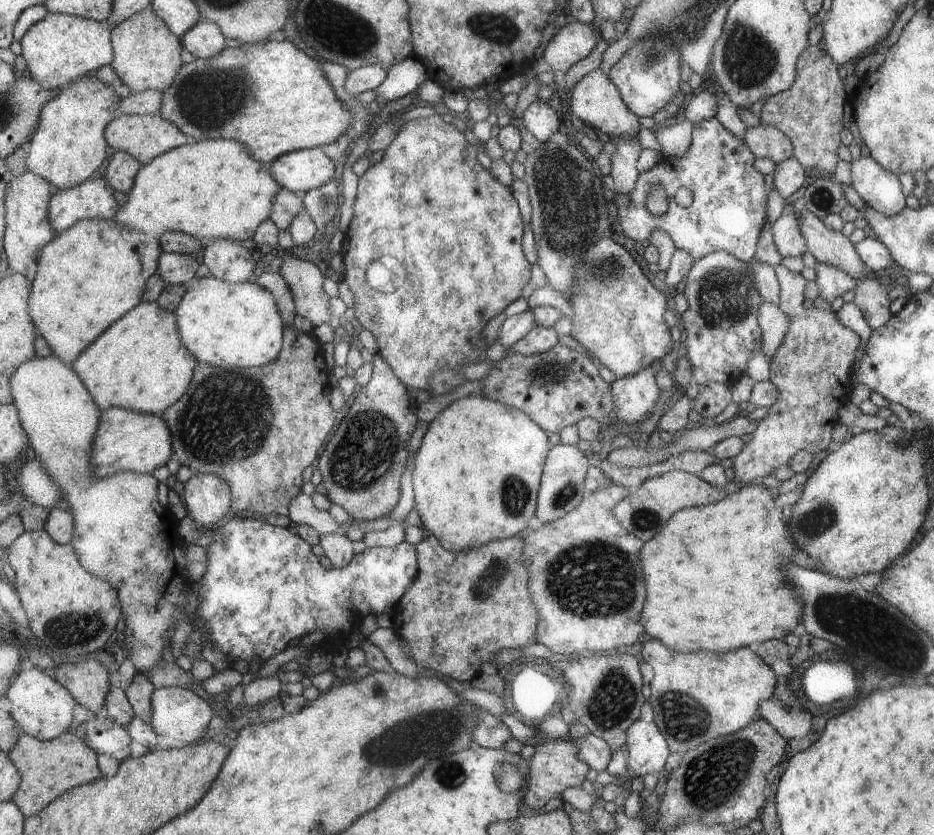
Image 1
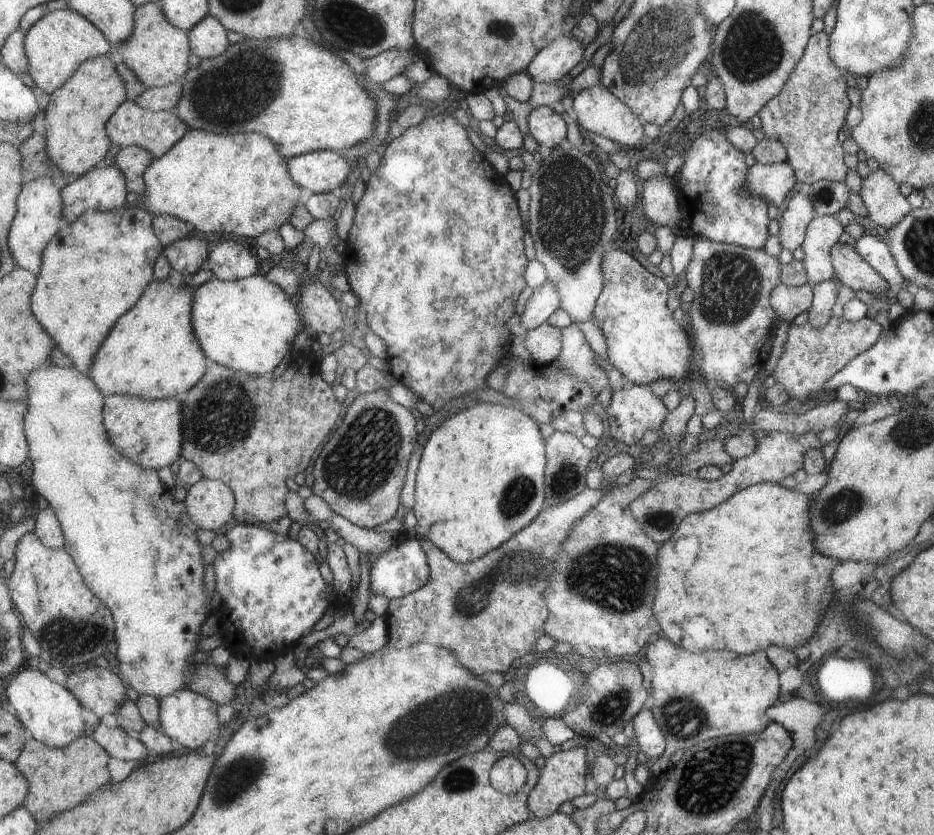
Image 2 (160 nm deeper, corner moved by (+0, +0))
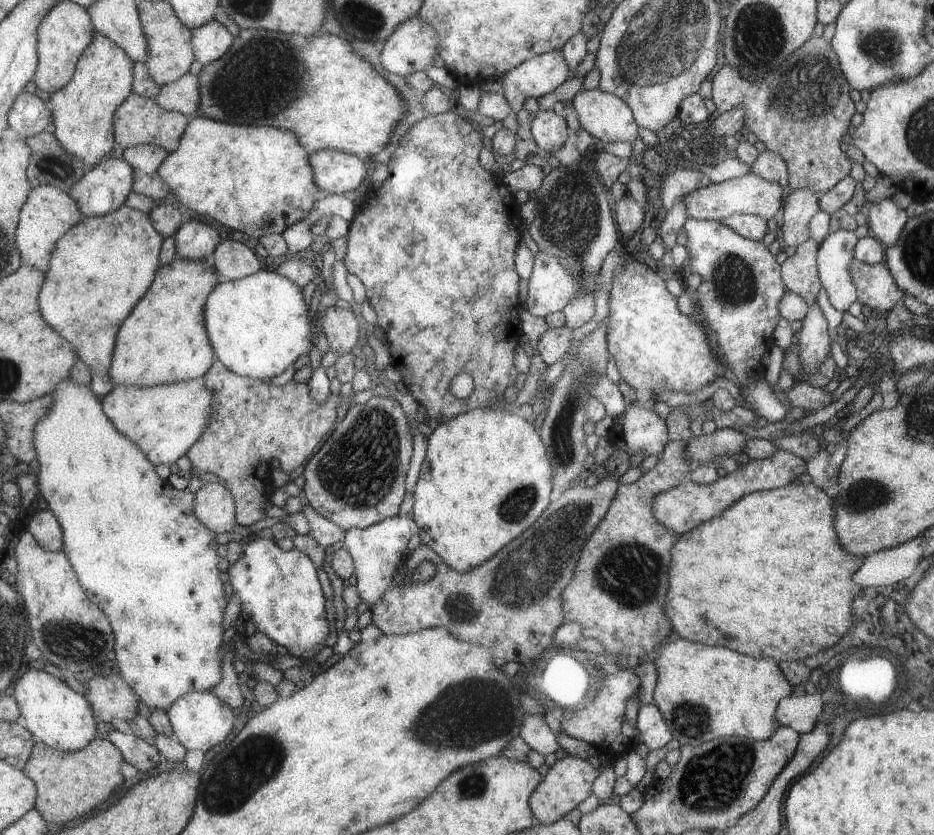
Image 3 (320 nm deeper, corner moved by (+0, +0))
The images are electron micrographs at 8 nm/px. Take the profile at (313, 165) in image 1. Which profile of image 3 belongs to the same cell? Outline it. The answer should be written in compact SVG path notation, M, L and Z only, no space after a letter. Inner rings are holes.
M323 149L312 153L311 164L315 178L324 194L349 193L356 190L363 181L367 181L368 162L359 160L353 153Z

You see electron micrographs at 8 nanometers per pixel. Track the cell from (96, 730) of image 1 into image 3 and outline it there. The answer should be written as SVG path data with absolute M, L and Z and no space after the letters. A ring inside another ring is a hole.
M113 730L109 734L109 740L121 750L126 761L142 773L147 774L149 770L153 770L159 762L165 759L154 744L133 733L124 734Z

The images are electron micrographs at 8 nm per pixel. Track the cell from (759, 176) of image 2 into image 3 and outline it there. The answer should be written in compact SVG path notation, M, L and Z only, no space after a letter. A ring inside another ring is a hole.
M749 172L740 177L733 177L720 183L711 183L700 189L693 189L683 196L676 197L681 201L687 219L702 221L705 219L715 219L719 221L723 217L734 214L755 215L770 219L777 214L781 206L782 186L777 181L768 181L753 172Z

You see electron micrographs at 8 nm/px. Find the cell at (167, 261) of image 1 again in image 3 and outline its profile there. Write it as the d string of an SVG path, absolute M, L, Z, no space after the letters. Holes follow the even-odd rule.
M190 219L176 232L177 256L199 260L213 254L220 245L219 229L201 220Z

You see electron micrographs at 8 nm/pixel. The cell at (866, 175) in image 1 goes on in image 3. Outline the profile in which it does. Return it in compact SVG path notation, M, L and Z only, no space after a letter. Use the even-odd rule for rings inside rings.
M884 199L877 203L866 203L863 211L871 236L884 247L890 247L897 242L908 219L904 210L891 199Z

